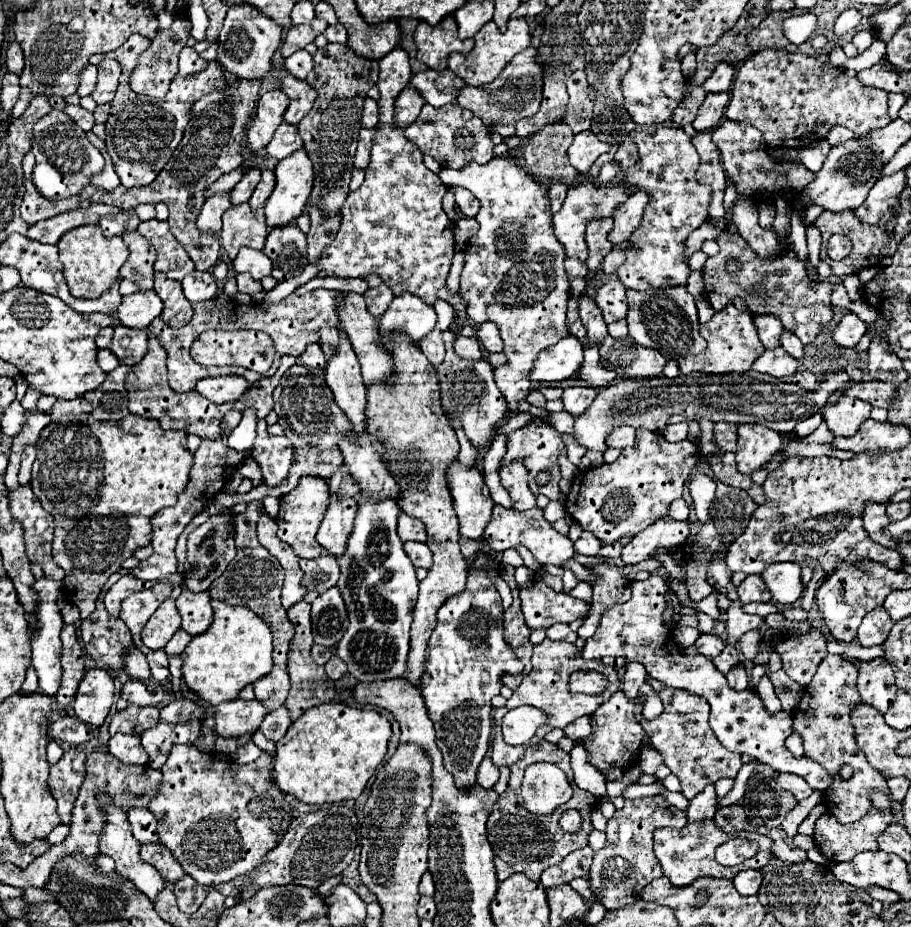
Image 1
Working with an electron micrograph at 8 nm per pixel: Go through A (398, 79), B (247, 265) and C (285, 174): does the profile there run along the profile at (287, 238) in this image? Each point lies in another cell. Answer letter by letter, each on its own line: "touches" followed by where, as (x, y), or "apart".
A: touches (295, 276)
B: touches (269, 259)
C: touches (282, 227)

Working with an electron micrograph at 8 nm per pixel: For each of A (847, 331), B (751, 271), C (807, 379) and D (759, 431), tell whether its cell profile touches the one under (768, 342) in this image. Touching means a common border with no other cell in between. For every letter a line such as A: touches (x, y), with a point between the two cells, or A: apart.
A: apart
B: touches (774, 316)
C: apart
D: apart

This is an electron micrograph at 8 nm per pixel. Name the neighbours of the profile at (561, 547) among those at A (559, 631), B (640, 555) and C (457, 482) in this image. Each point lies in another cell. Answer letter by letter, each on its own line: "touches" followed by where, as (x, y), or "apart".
A: apart
B: apart
C: touches (488, 521)

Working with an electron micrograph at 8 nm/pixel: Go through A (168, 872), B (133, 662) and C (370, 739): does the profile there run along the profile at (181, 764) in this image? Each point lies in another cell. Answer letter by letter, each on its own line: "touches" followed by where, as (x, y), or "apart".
A: touches (173, 855)
B: apart
C: touches (274, 781)

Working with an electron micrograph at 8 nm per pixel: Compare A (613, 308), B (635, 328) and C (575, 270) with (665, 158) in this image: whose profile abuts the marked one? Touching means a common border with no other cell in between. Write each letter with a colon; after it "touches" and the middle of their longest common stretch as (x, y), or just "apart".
A: touches (620, 282)
B: touches (655, 288)
C: apart

